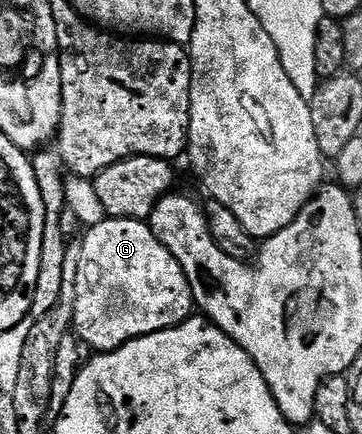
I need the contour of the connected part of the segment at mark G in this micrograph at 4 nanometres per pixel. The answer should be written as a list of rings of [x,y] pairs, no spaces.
[[[107,217],[105,222],[89,227],[81,235],[80,268],[76,268],[76,312],[73,333],[91,351],[119,350],[126,342],[178,326],[191,317],[194,297],[180,264],[160,244],[145,221]]]

